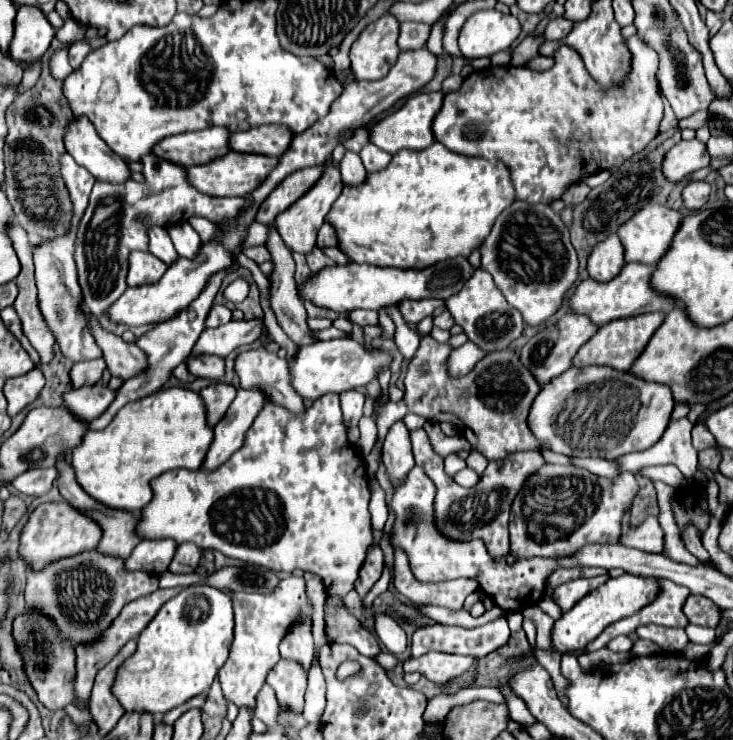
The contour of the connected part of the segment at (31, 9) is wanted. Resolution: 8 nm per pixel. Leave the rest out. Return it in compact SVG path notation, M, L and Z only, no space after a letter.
M25 4L19 6L15 18L15 38L11 42L11 58L25 62L41 58L51 46L53 36L55 28L39 8Z

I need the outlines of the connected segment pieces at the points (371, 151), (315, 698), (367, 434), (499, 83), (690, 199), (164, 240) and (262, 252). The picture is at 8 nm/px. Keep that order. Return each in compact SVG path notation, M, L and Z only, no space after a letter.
M373 144L363 146L359 156L361 156L361 162L367 172L379 172L379 170L387 168L387 164L391 162L391 154L383 152L381 148L375 148Z
M315 662L315 664L311 664L311 670L309 670L309 684L307 684L307 692L305 692L303 718L309 724L319 724L323 710L325 710L325 678L319 670L319 664Z
M362 417L359 422L360 439L358 442L359 453L367 456L375 445L377 438L377 426L373 417Z
M631 36L625 40L631 52L631 68L621 86L603 90L587 72L581 56L571 46L561 46L555 52L555 66L545 72L535 72L527 66L491 66L467 76L459 90L445 94L443 108L433 120L433 138L455 154L479 156L491 162L505 164L511 172L515 198L529 204L551 204L563 192L577 184L585 174L621 166L633 154L647 148L659 134L663 120L663 100L655 84L655 52Z
M689 182L685 188L683 188L683 202L689 210L699 210L707 198L711 194L711 184L707 182Z
M151 226L147 230L147 236L149 236L149 252L153 256L157 256L159 260L163 260L165 264L169 264L171 260L175 260L177 252L175 252L175 248L171 244L167 228L163 228L163 226Z
M261 244L261 246L253 246L253 248L245 248L243 254L245 254L247 258L251 258L253 262L257 262L257 264L267 262L267 248L263 248L263 244Z

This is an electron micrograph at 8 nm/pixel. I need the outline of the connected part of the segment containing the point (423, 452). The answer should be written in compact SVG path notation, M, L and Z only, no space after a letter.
M423 430L411 432L413 456L417 466L425 470L425 474L437 482L437 498L433 510L433 522L441 536L449 540L483 540L489 556L493 560L501 560L509 554L509 512L511 502L517 496L517 490L523 486L529 474L543 466L541 452L513 452L503 460L491 460L485 468L481 482L475 488L459 486L444 470L444 459L431 450L431 442Z

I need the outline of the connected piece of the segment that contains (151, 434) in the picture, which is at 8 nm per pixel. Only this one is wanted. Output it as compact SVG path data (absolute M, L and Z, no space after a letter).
M169 386L141 400L125 404L107 428L89 430L85 434L85 440L73 450L73 468L79 484L85 488L85 492L95 496L95 500L103 500L103 504L111 508L127 508L129 512L141 512L141 508L145 508L153 498L151 480L175 468L199 470L211 442L213 428L207 424L207 408L199 392L193 392L183 386Z

